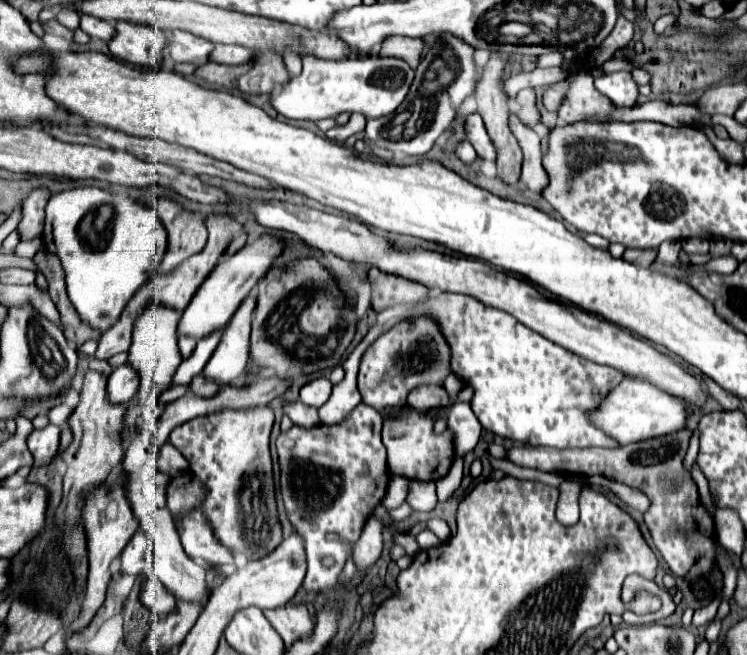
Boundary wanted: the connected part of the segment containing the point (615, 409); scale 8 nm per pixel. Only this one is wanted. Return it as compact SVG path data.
M626 377L606 395L606 399L600 401L600 407L596 407L596 411L588 413L588 419L592 425L596 425L596 429L604 431L604 435L616 439L620 445L628 445L682 429L686 425L686 411L688 409L684 407L684 403L660 391L656 385L644 379Z

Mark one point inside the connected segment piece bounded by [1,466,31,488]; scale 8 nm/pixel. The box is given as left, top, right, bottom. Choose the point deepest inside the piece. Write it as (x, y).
(18, 479)

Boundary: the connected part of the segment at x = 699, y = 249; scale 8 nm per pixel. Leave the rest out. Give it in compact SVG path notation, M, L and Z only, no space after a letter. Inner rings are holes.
M688 239L682 243L682 249L686 253L708 253L708 245L704 239Z

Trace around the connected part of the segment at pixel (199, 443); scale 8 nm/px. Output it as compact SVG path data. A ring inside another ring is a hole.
M260 405L196 417L176 427L170 435L170 443L188 461L190 473L206 487L206 499L198 503L198 507L208 515L216 539L220 539L228 551L246 555L248 561L270 555L282 541L270 457L272 425L274 411L270 405Z

